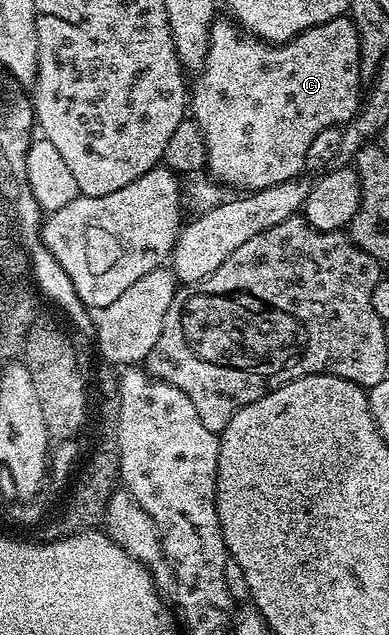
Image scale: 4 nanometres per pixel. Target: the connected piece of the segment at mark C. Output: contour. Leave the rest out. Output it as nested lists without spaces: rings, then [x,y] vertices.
[[[350,17],[330,19],[316,27],[310,27],[289,40],[288,43],[264,43],[263,40],[255,38],[254,35],[241,33],[230,18],[220,18],[211,24],[211,32],[207,41],[207,55],[202,61],[200,74],[189,87],[189,115],[204,137],[204,147],[207,150],[206,170],[211,170],[211,175],[216,179],[216,184],[224,183],[227,187],[240,187],[243,193],[252,193],[265,189],[267,186],[279,185],[281,182],[294,179],[304,170],[306,161],[306,149],[313,142],[313,137],[326,127],[339,127],[350,123],[351,118],[358,113],[361,106],[361,95],[359,99],[359,38],[357,29]]]

